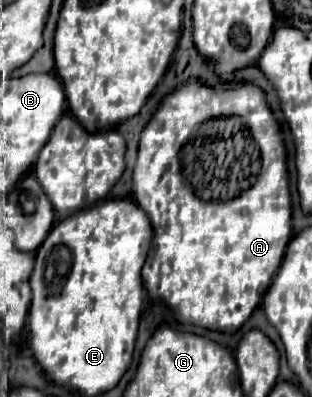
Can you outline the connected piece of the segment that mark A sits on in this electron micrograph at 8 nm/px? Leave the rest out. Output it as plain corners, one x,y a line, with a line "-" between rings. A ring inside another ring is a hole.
189,80
175,88
171,94
167,94
161,100
159,110
153,114
153,118
147,122
147,126
141,132
139,140
139,158
133,170
133,194
151,220
153,226
153,246
143,266
143,284
153,298
161,298
173,312
177,314
177,320
183,324
195,324
209,330
221,330
221,332
235,332
241,328
241,324
251,316
251,312
261,304
261,298
265,296
267,288
271,286
271,280
275,272
279,270
279,264
283,260
285,248
291,240
291,194
289,194
289,176
287,176
287,164
285,164
285,142
281,136
281,126
277,124
267,100
265,92
251,84
251,82
239,82
237,88
225,88
217,90
213,86
203,84
201,80

